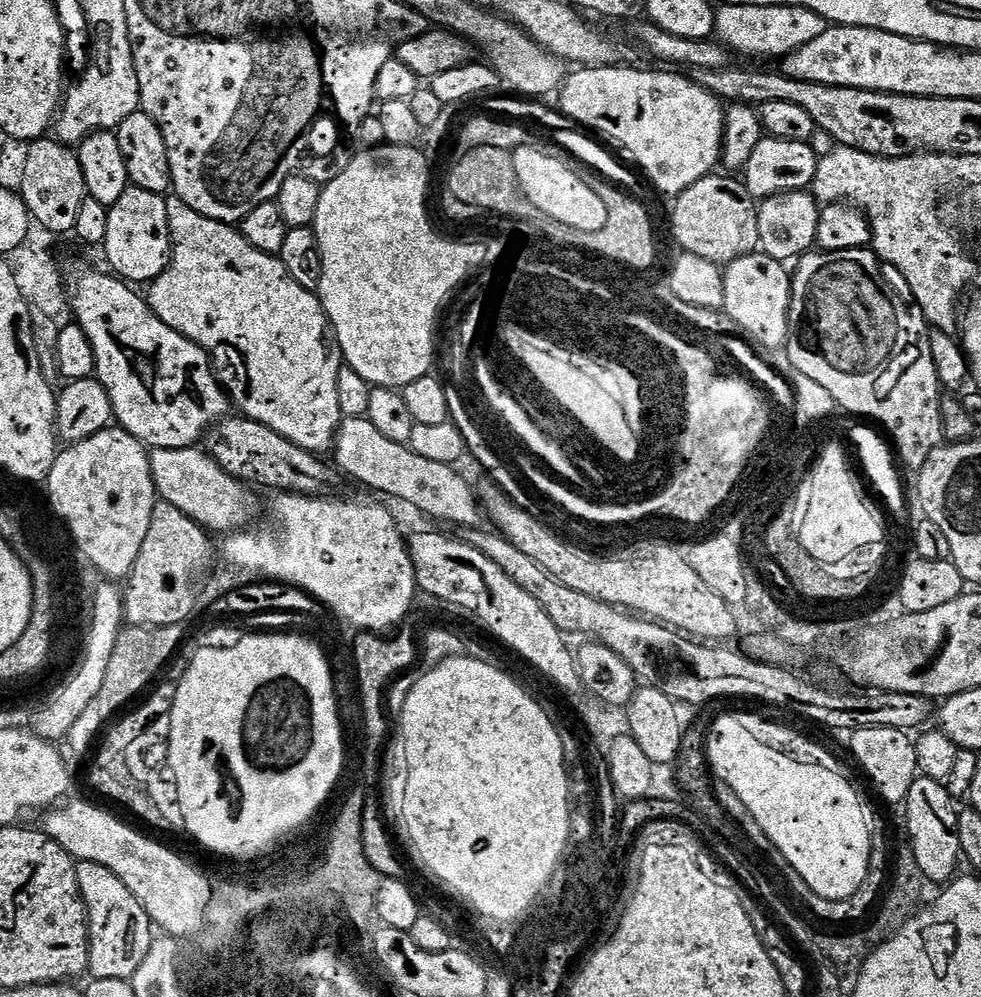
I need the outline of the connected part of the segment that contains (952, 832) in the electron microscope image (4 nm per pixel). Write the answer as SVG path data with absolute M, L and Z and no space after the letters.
M917 775L902 805L904 820L908 823L908 836L912 839L910 847L914 858L918 858L918 866L922 866L925 881L932 883L933 880L939 886L947 885L957 875L956 867L962 864L958 842L960 812L956 804L957 801L941 781Z

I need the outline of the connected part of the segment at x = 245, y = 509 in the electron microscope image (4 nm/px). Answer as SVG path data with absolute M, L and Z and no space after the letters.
M196 446L157 448L149 455L148 461L159 499L170 502L170 506L178 506L182 514L189 516L201 528L228 534L251 525L248 523L256 516L256 496L252 493L255 491L244 481L226 474L207 451Z

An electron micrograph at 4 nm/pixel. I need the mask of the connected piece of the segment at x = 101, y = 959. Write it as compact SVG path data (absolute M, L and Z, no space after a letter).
M81 860L76 865L76 873L80 897L84 900L84 908L88 912L88 972L97 980L131 981L138 966L142 966L146 954L150 954L150 946L154 939L152 919L146 914L142 902L138 902L134 894L130 894L126 882L122 882L122 878L115 876L106 866Z

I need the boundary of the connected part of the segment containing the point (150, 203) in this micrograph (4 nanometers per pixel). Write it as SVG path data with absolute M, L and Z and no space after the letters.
M130 186L108 210L110 226L106 226L106 238L102 251L112 263L111 271L128 282L151 282L164 273L168 257L172 254L172 235L166 218L167 199L158 193Z

